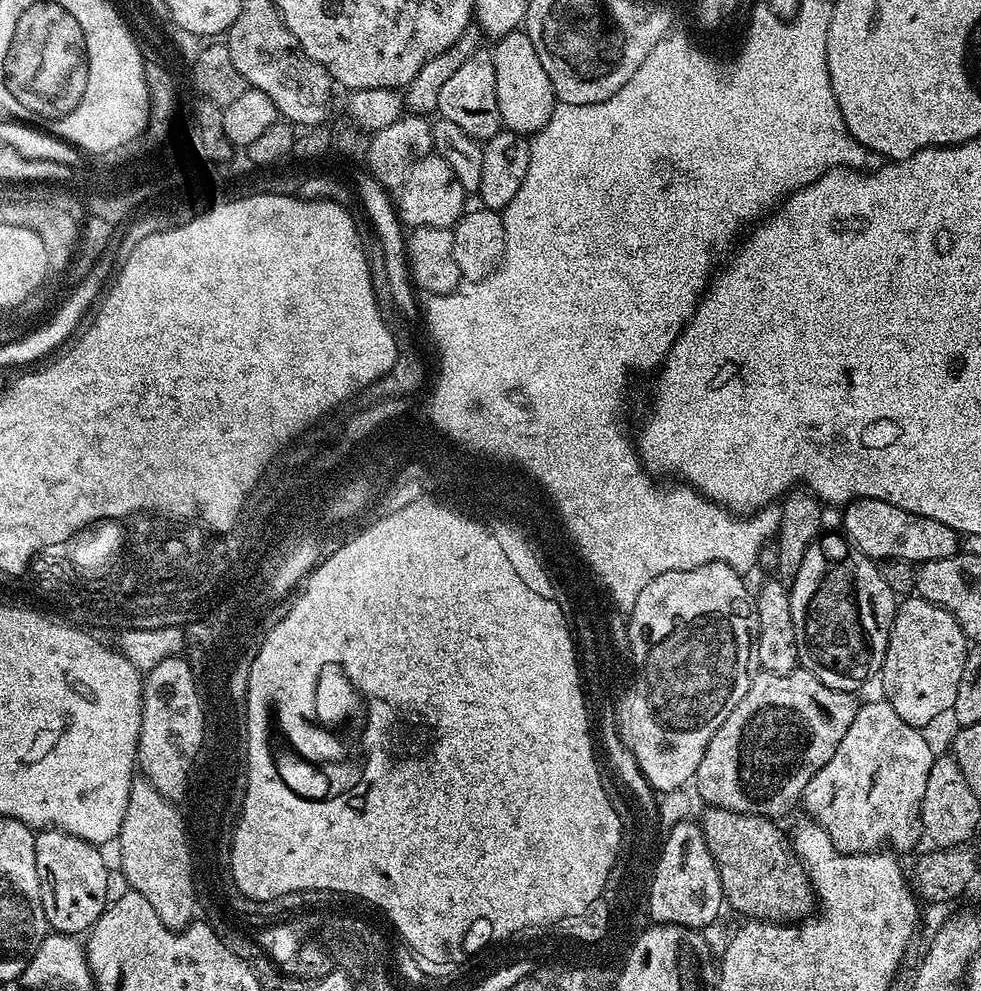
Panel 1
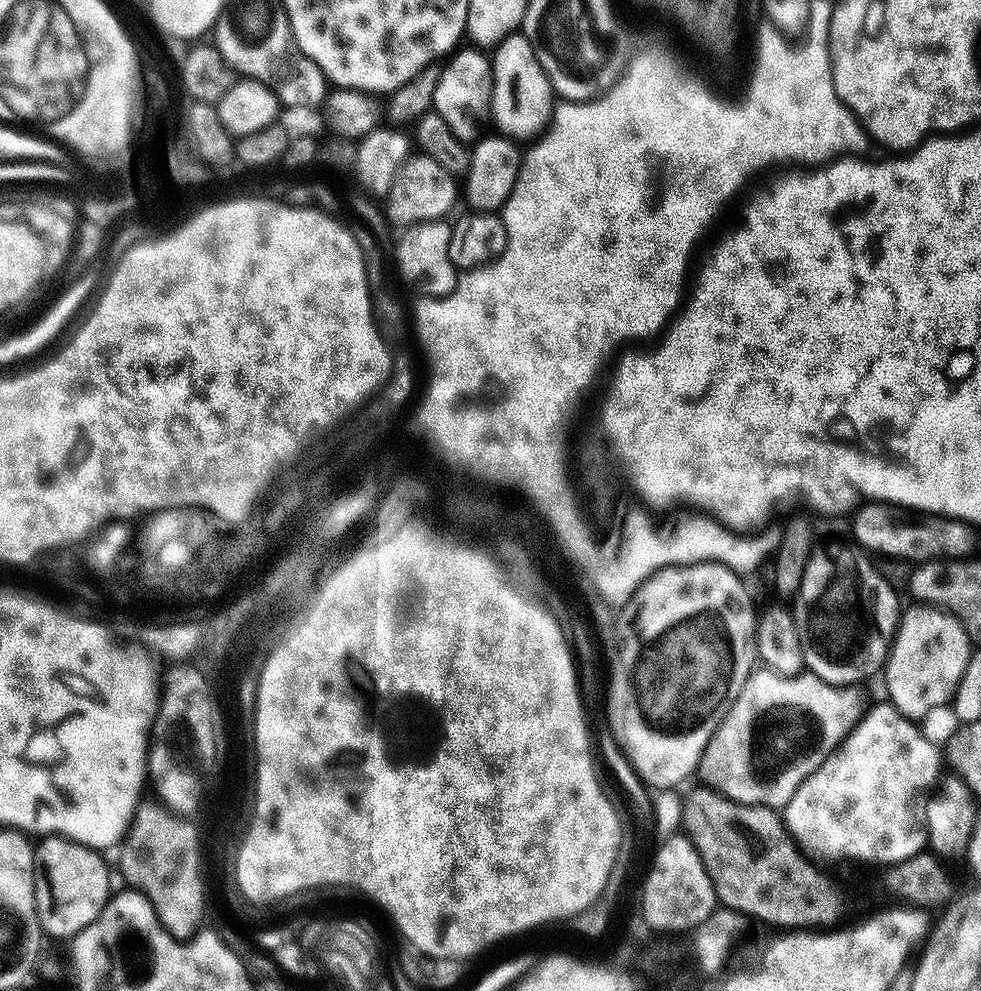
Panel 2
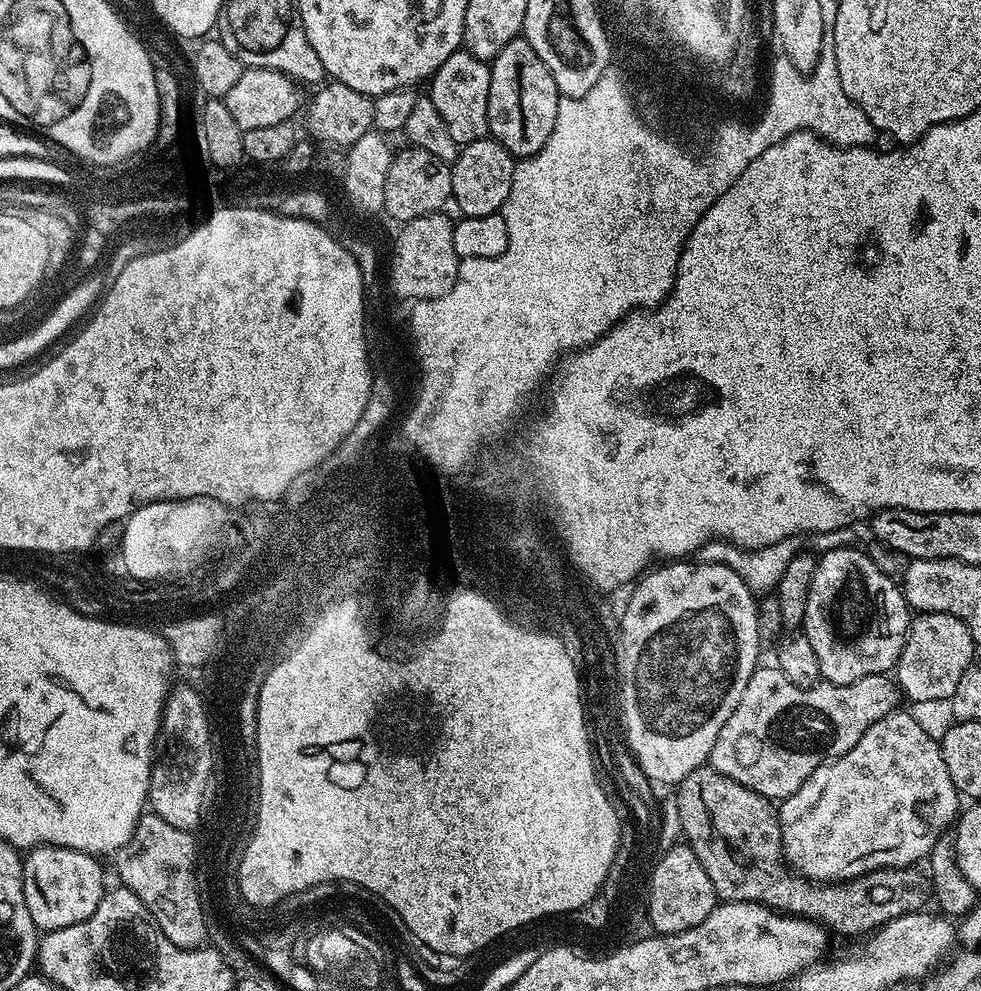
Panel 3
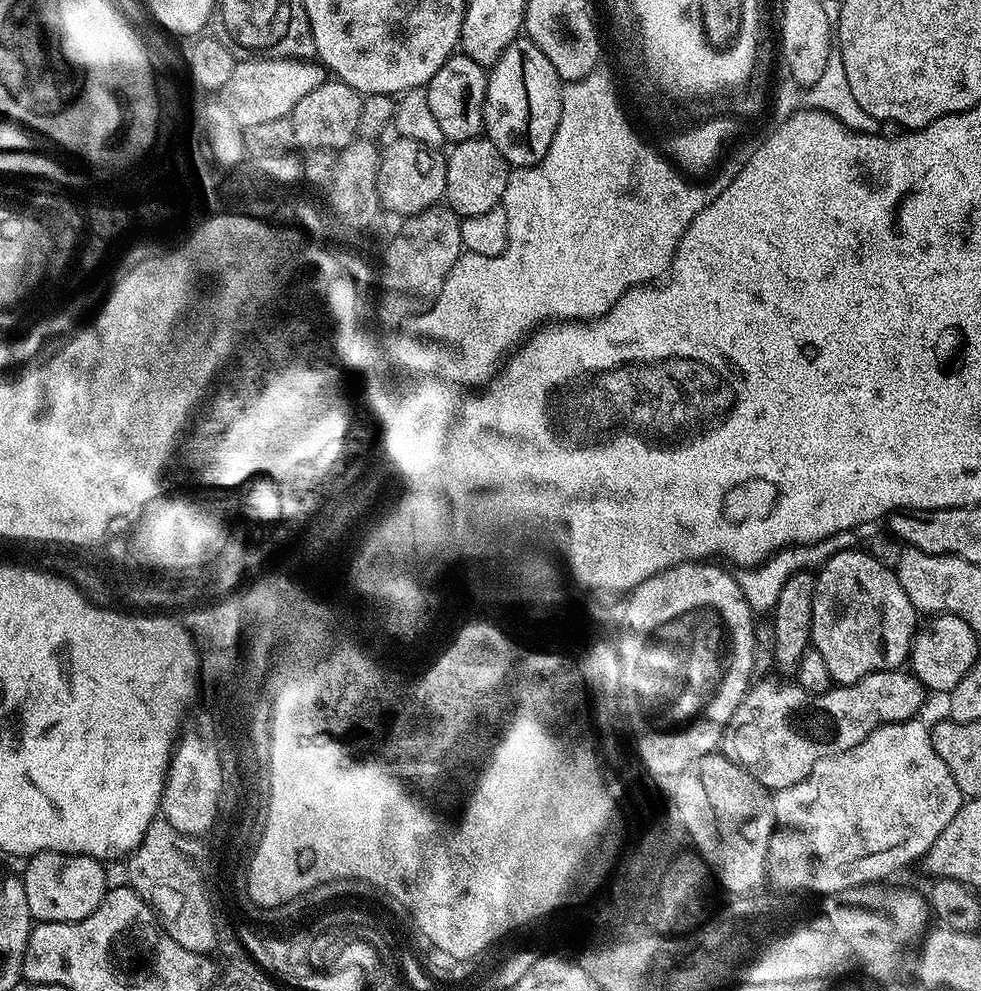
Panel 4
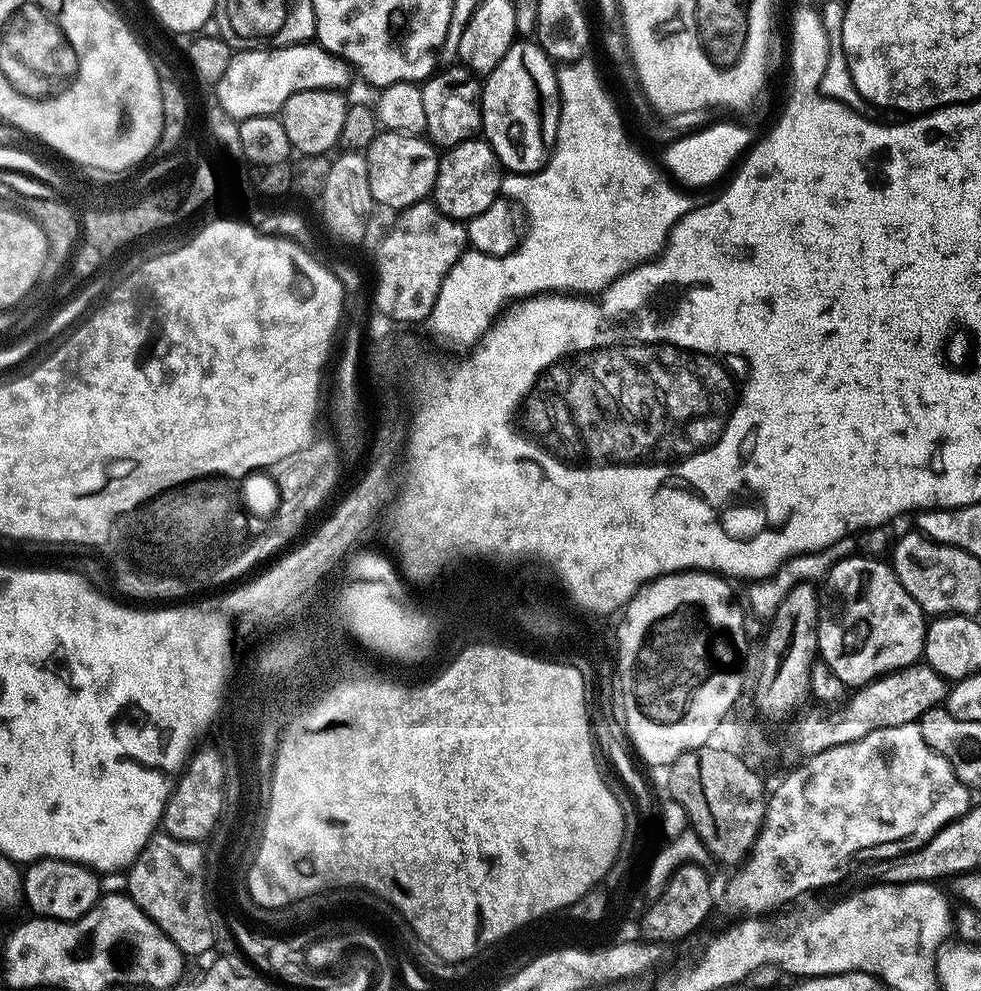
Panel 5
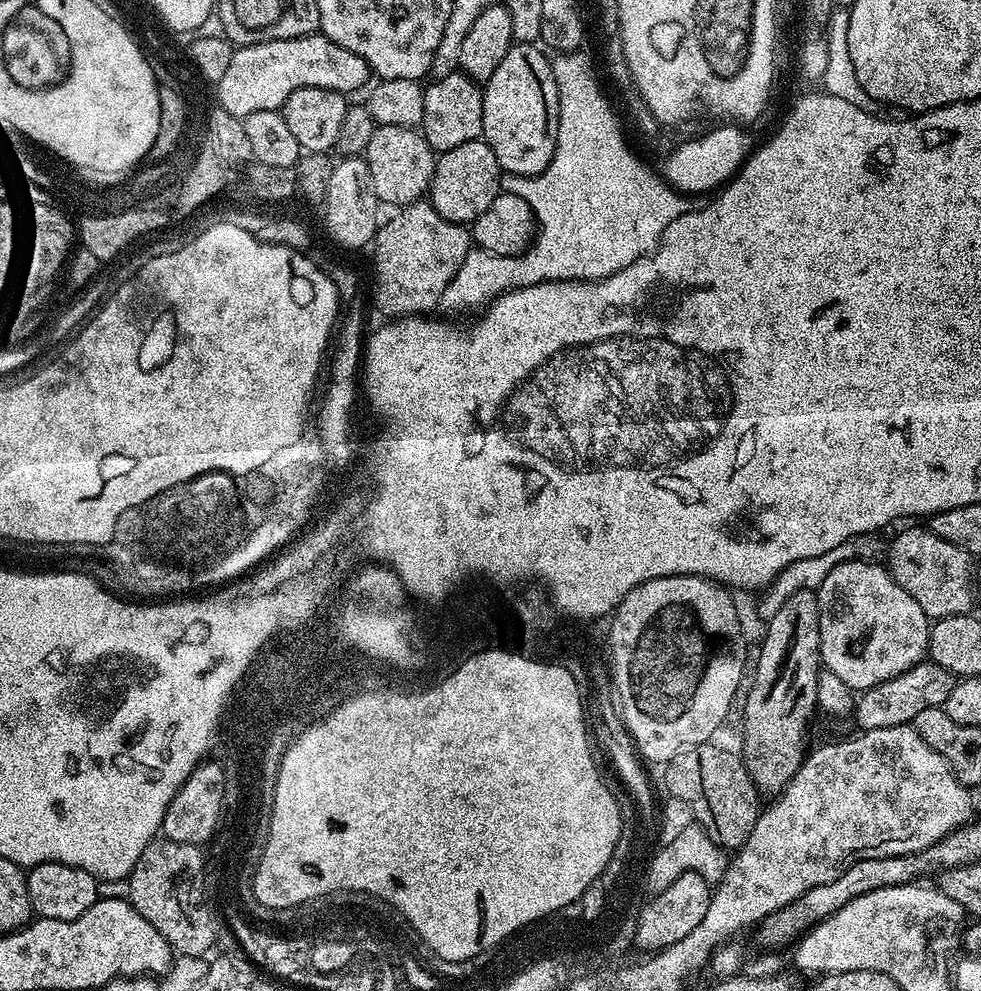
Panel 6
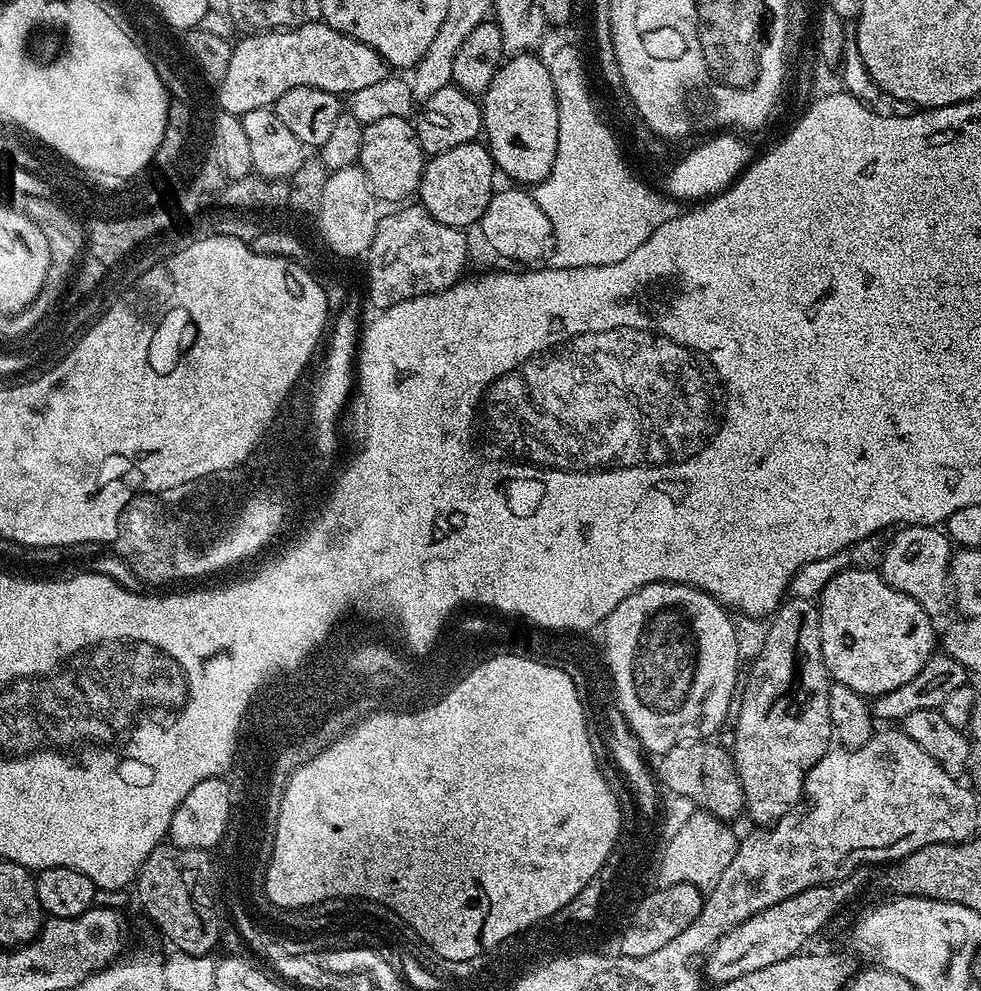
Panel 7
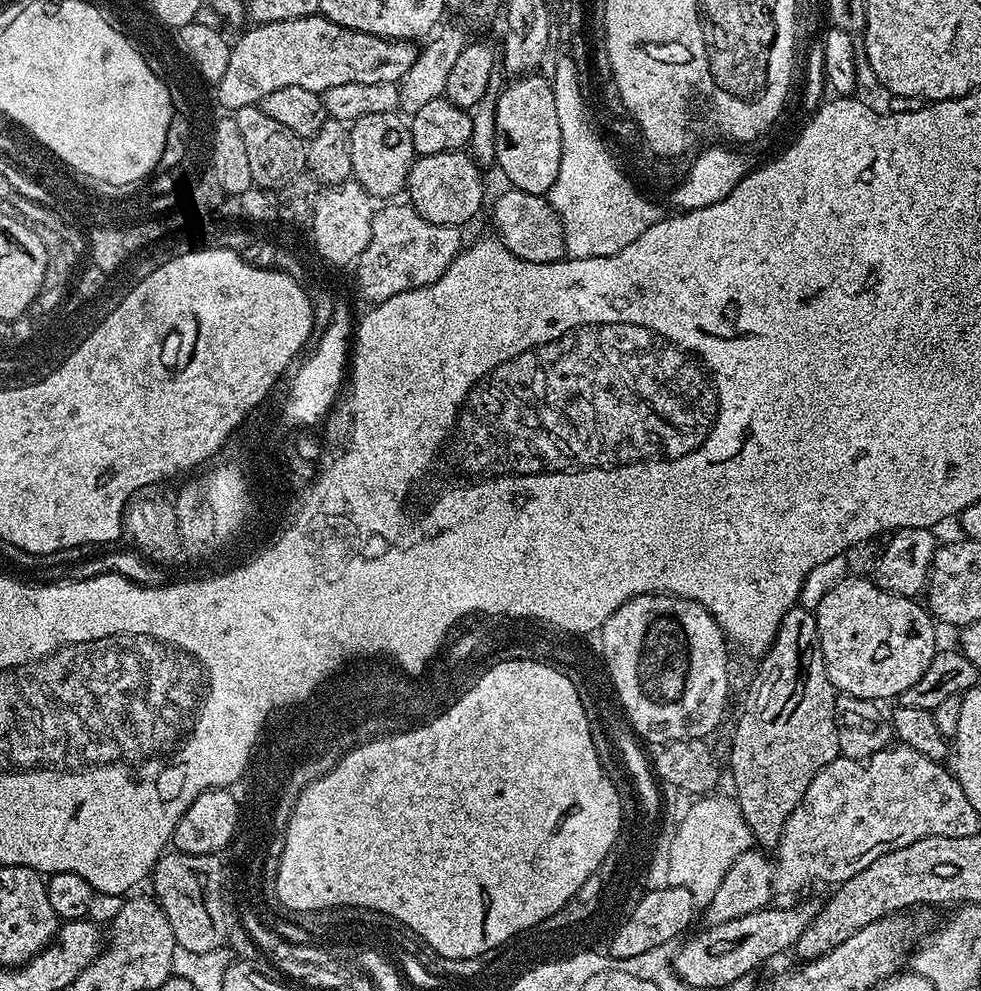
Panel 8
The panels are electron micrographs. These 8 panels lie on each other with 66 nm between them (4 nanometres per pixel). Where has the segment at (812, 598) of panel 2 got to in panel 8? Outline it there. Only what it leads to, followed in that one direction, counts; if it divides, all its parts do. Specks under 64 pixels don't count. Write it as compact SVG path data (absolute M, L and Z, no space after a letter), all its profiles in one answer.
M849 575L838 581L814 611L826 674L837 693L895 701L926 674L926 666L936 657L937 625L932 613L919 599L882 590L871 579Z

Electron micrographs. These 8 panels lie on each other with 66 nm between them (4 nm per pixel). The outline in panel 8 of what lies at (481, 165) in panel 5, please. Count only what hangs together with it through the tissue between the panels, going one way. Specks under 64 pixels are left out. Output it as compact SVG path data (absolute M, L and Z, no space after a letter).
M467 151L447 152L446 154L430 154L429 156L417 156L412 162L412 169L408 175L406 185L406 200L412 205L412 209L422 218L426 218L435 224L451 224L464 226L467 220L472 220L480 212L484 204L484 180L480 177L481 165L472 159Z

